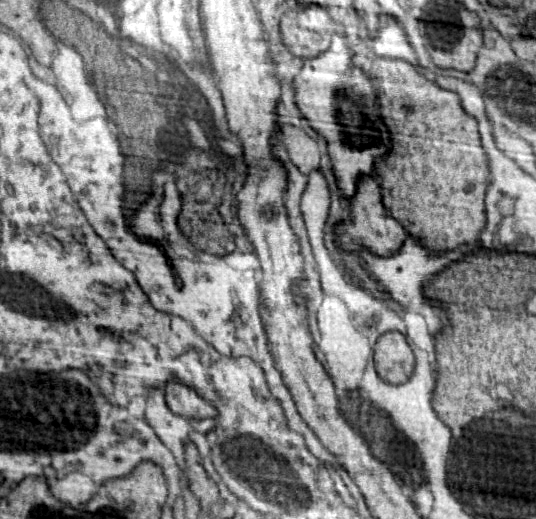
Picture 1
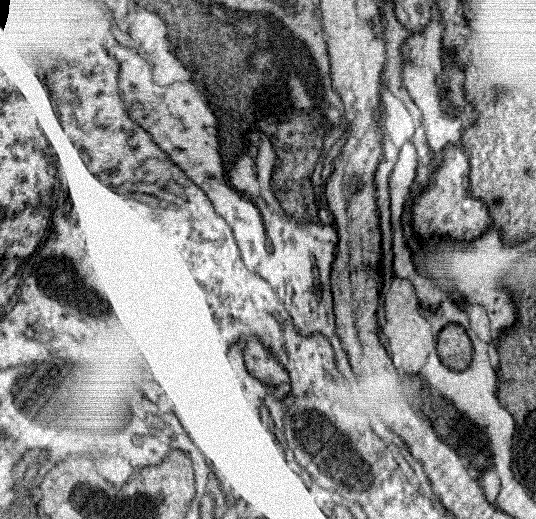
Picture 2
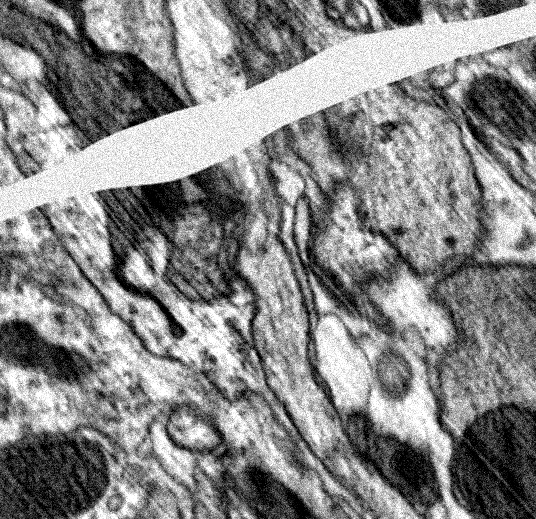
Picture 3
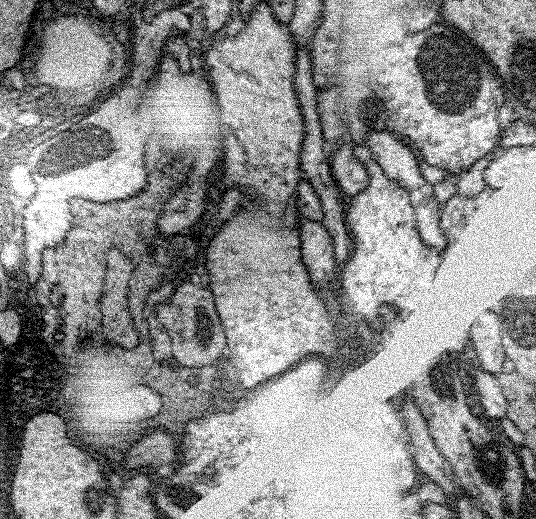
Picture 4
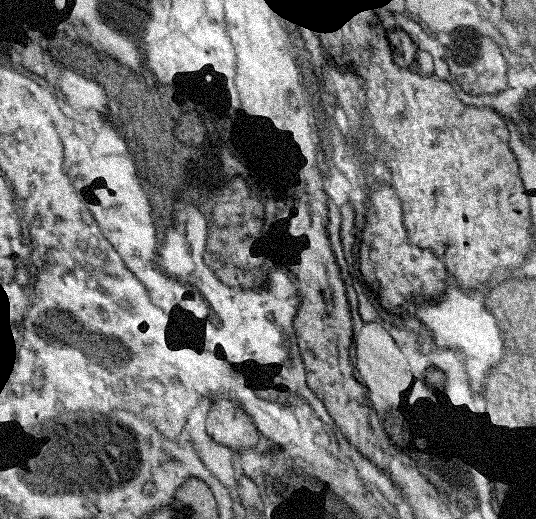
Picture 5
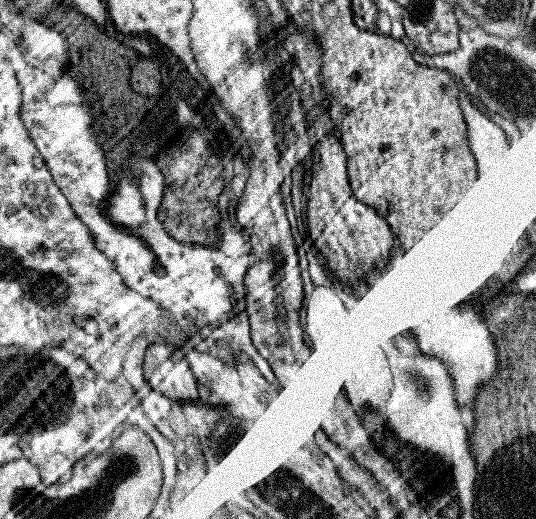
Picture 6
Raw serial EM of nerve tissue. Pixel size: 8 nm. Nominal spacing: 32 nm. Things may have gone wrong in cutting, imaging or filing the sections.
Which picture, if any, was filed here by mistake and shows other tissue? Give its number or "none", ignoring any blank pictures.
4

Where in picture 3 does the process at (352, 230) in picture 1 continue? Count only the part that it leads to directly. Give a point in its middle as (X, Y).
(348, 253)

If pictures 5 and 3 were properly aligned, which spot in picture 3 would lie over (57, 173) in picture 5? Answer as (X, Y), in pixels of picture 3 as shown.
(0, 149)

